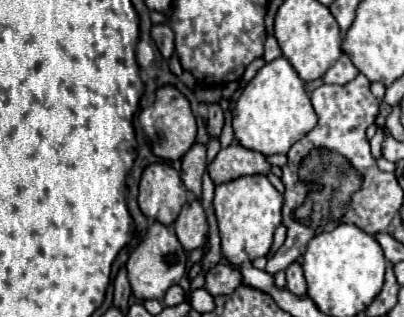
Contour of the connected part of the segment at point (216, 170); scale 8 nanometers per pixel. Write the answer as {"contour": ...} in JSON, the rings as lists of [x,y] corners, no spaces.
{"contour":[[[230,145],[226,149],[220,149],[216,159],[208,167],[208,173],[216,185],[222,185],[244,175],[268,175],[270,167],[272,165],[262,153],[242,149],[240,145]]]}

